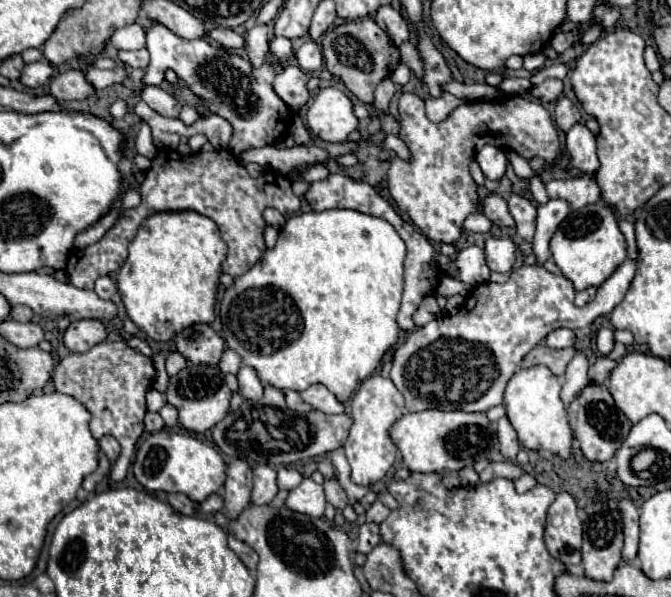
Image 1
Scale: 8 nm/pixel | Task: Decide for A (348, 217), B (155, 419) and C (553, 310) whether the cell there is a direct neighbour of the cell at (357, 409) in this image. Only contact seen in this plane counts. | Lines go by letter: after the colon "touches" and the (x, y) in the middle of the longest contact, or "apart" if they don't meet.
A: touches (360, 383)
B: apart
C: touches (400, 393)

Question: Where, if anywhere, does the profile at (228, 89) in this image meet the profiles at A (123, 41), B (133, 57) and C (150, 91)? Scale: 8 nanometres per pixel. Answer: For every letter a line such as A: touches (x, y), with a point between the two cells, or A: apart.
A: touches (145, 38)
B: touches (149, 56)
C: touches (154, 84)

